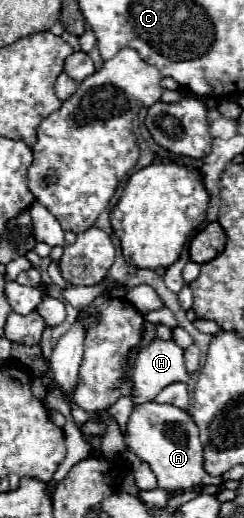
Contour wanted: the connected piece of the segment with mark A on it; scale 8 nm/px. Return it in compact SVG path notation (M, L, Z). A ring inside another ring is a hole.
M144 402L134 406L124 434L126 448L134 452L142 462L148 462L158 478L158 488L168 490L170 496L182 494L196 484L222 484L222 478L212 478L202 468L202 444L198 440L198 428L188 412L170 404Z

